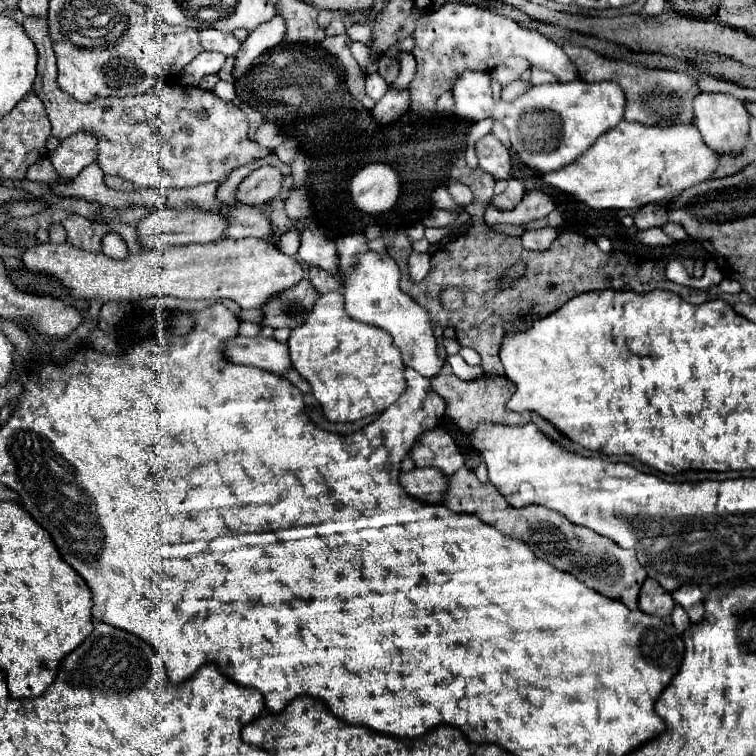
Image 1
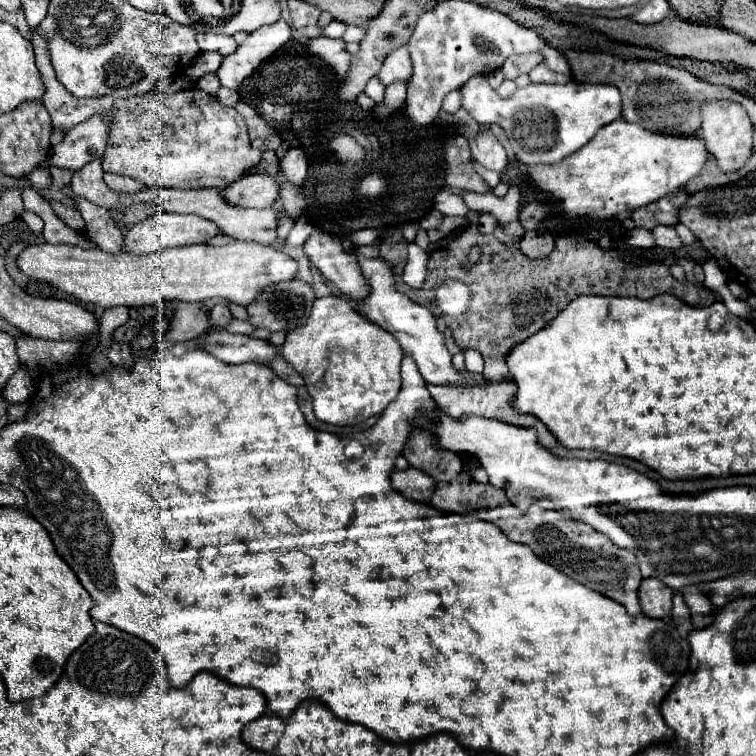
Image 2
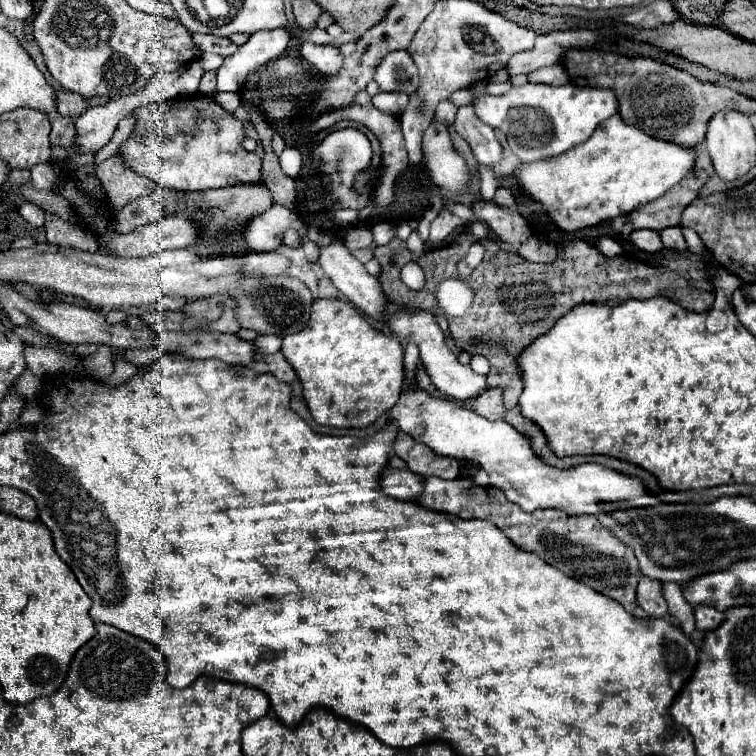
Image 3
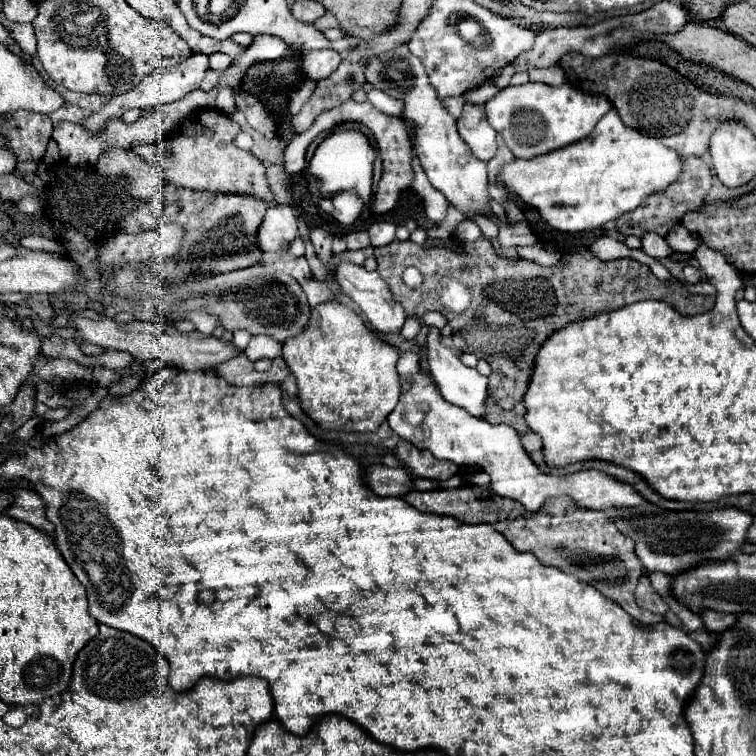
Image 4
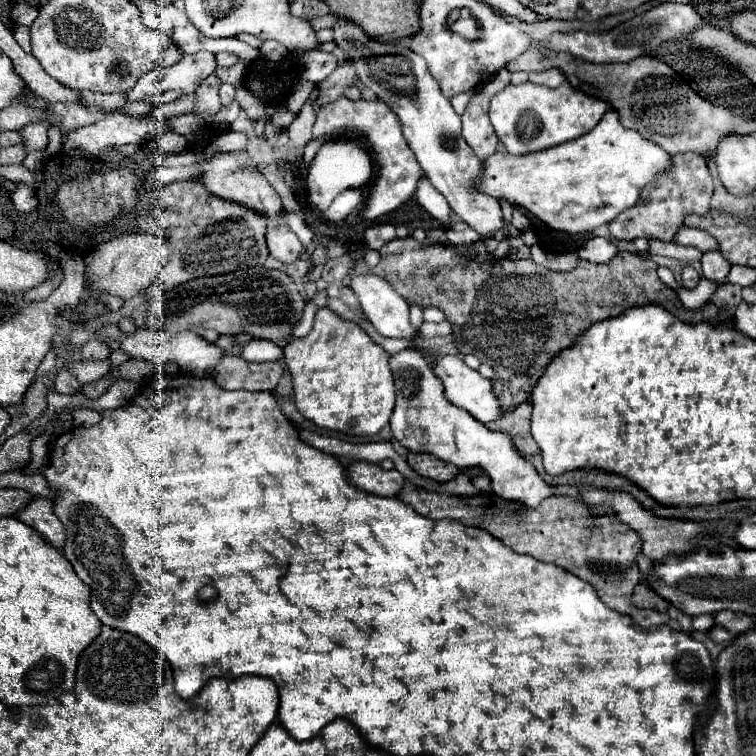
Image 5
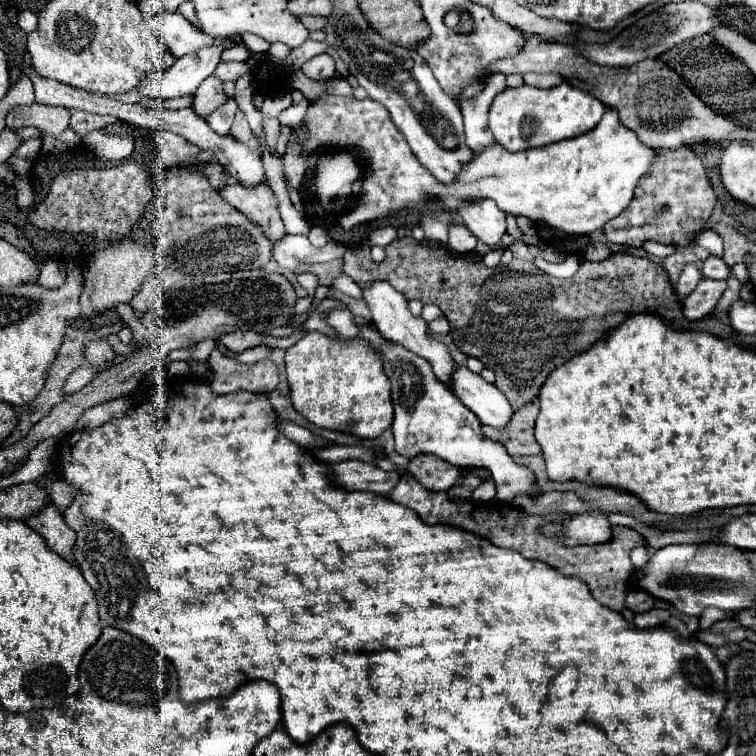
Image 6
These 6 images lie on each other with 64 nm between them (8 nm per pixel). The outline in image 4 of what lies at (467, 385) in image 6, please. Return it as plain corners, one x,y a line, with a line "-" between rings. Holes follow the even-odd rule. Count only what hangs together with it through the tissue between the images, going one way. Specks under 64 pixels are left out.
430,328
430,334
428,334
428,340
426,340
426,346
428,346
428,364
430,364
430,372
432,372
432,378
436,380
442,396
446,402
454,404
454,406
460,406
464,410
468,410
472,416
478,416
478,418
486,418
486,402
490,398
488,394
488,378
478,374
476,368
468,368
460,362
460,358
454,354
452,348
446,348
442,342
440,342
440,330
438,328

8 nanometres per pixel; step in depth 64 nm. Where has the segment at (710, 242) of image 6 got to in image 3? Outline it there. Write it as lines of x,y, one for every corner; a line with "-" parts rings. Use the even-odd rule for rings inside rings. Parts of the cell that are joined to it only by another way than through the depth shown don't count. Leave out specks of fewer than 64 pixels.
674,226
674,228
666,228
660,232
660,238
664,242
666,248
672,248
672,250
686,250
686,240
682,236
682,228
680,226

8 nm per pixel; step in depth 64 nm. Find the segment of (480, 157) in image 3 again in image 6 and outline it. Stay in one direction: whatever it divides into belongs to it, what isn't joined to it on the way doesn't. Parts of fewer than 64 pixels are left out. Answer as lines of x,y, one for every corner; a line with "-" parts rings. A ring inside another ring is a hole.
492,74
486,78
486,88
480,94
474,94
472,98
460,100
460,110
464,116
464,130
466,130
466,146
478,154
484,148
494,144
494,136
488,128
488,108
498,92
502,92
506,86
504,74

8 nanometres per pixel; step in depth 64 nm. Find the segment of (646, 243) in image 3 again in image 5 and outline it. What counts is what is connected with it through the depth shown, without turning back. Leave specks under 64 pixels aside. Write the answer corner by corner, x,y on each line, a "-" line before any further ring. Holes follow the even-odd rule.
650,240
650,254
660,254
660,256
672,256
678,260
700,260
702,252
696,248
680,246
674,242
660,242
660,240

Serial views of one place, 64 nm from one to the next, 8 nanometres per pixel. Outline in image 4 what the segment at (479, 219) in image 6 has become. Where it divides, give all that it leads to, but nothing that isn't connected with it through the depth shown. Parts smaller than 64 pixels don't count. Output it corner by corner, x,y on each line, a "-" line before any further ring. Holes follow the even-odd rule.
400,46
396,50
372,56
364,64
364,76
366,82
370,82
374,88
404,102
402,120
412,126
412,144
430,184
440,190
448,198
448,202
466,218
494,216
490,208
492,198
488,192
486,162
480,162
468,150
468,144
460,138
456,130
456,118
446,112
442,100
428,82
428,74
422,62
406,46

